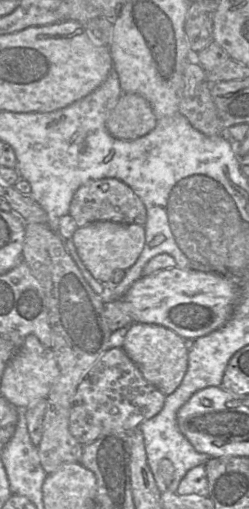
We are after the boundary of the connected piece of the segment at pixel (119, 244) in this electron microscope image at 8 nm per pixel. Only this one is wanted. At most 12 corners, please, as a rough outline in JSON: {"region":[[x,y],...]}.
{"region":[[98,221],[72,241],[94,279],[106,283],[135,264],[139,224]]}

